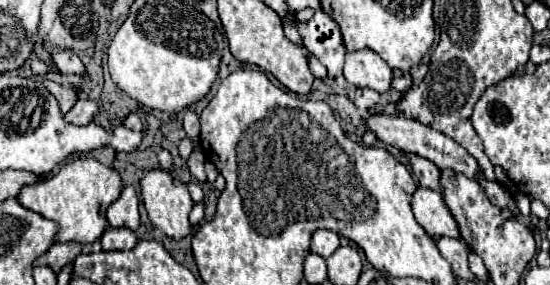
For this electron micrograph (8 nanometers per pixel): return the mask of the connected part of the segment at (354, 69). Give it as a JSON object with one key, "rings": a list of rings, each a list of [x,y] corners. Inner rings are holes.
{"rings":[[[371,49],[347,51],[343,75],[351,85],[371,87],[379,93],[389,91],[389,83],[393,79],[391,67],[379,55],[375,55]]]}

